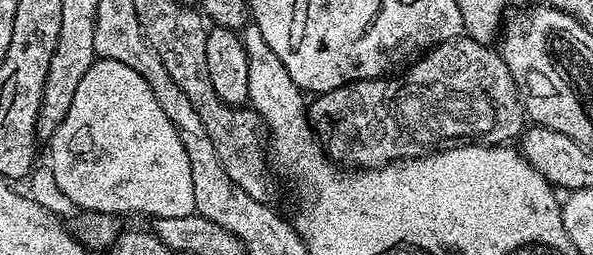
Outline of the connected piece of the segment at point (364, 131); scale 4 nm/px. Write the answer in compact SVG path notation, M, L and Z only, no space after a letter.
M468 35L455 37L451 41L444 41L441 45L433 46L424 55L418 56L408 68L398 72L396 75L386 75L372 81L354 81L352 85L340 85L338 89L333 89L330 93L316 94L308 106L307 116L315 130L316 136L323 142L330 158L334 162L342 163L341 161L350 161L353 164L350 166L364 167L367 169L375 169L377 166L387 165L391 161L403 161L411 157L419 157L426 151L440 146L442 143L453 143L458 139L483 145L504 145L512 142L512 137L513 140L520 138L527 125L525 107L519 96L517 80L511 75L507 63L503 63L500 52L488 45L481 45Z

